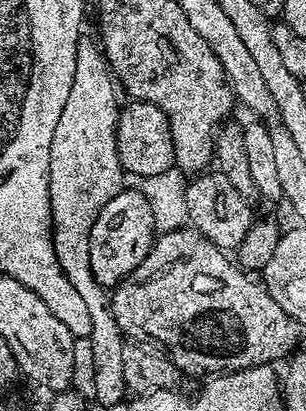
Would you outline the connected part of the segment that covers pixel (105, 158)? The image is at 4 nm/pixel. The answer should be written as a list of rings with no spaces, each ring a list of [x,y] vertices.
[[[89,35],[82,36],[77,43],[77,58],[75,59],[75,79],[71,87],[71,95],[67,95],[67,104],[63,107],[63,115],[59,115],[59,123],[55,126],[55,139],[51,139],[51,163],[49,164],[49,202],[51,203],[51,211],[53,212],[53,246],[57,252],[57,262],[61,264],[61,270],[67,275],[67,279],[71,279],[71,287],[75,287],[75,291],[79,291],[79,295],[83,295],[83,299],[87,305],[93,305],[93,309],[97,309],[97,313],[101,313],[101,297],[106,293],[102,286],[97,284],[97,280],[91,275],[91,255],[89,254],[89,236],[91,235],[91,227],[95,223],[95,219],[99,215],[99,211],[103,211],[103,207],[112,197],[123,187],[123,170],[121,160],[117,154],[117,115],[119,112],[119,100],[117,101],[118,90],[115,88],[115,78],[110,70],[109,62],[105,59],[105,54],[98,42],[89,38]]]

